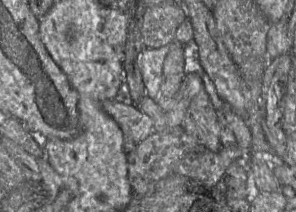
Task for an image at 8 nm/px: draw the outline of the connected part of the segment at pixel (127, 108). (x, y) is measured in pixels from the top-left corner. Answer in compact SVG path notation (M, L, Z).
M126 98L104 100L102 109L119 125L126 154L154 131L153 120Z

